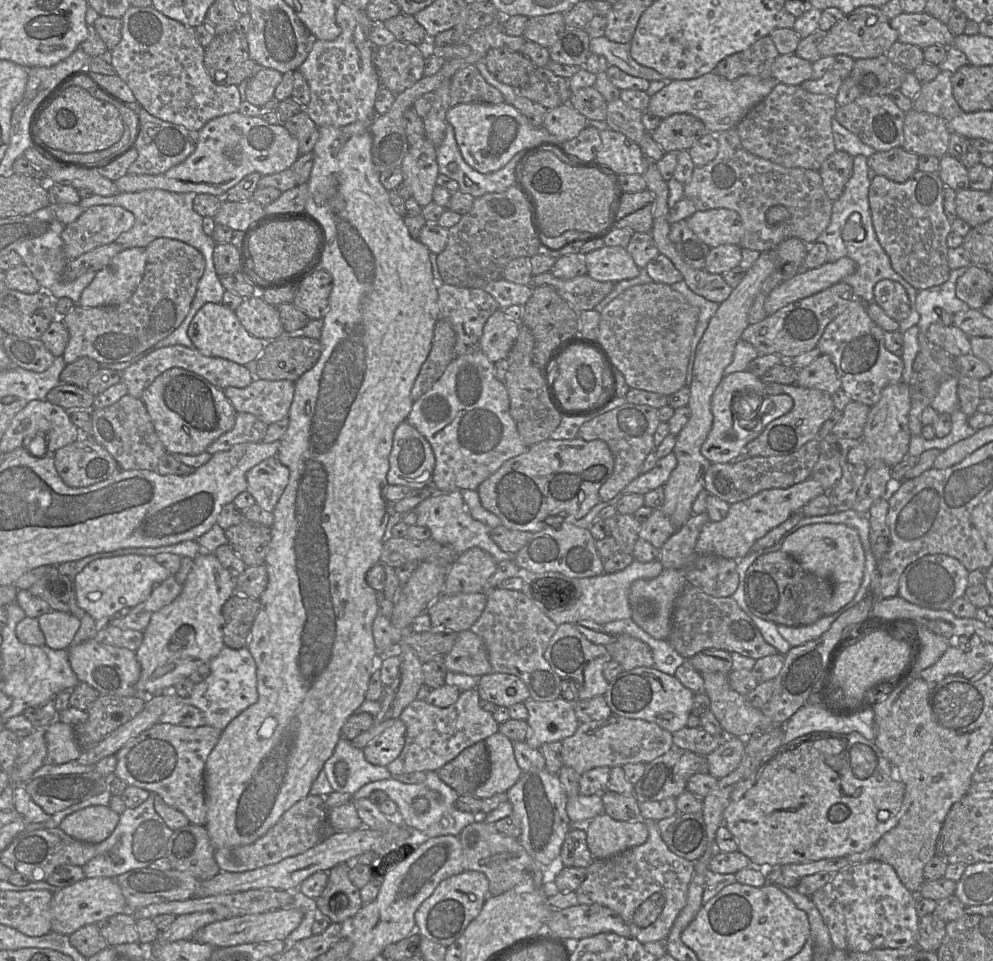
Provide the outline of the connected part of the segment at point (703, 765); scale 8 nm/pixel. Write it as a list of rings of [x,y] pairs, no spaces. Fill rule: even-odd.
[[[673,747],[667,753],[646,764],[643,776],[634,784],[633,796],[639,803],[656,802],[670,797],[676,798],[686,790],[691,776],[697,773],[708,773],[706,756]]]

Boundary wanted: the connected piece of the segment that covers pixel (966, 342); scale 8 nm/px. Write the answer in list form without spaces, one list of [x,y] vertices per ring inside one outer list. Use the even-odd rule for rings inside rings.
[[[931,324],[926,337],[931,344],[942,348],[954,358],[972,354],[970,337],[954,325]]]

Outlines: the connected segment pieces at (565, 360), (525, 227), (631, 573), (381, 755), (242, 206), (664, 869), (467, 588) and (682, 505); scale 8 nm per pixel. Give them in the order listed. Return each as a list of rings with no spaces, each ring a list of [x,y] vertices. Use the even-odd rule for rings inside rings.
[[[575,345],[559,359],[559,374],[554,381],[556,394],[565,408],[590,409],[603,398],[605,364],[602,356],[593,348]]]
[[[512,185],[501,193],[488,193],[475,198],[471,210],[448,230],[445,249],[436,255],[444,284],[456,287],[479,287],[502,278],[505,266],[519,257],[531,258],[542,251],[529,204]]]
[[[659,560],[651,562],[633,562],[625,569],[612,573],[603,573],[599,576],[585,578],[570,578],[558,572],[543,573],[547,577],[559,578],[570,582],[576,588],[576,594],[571,603],[556,607],[554,609],[546,609],[541,607],[543,613],[548,616],[557,626],[565,623],[575,623],[578,621],[593,621],[598,624],[606,624],[615,622],[615,620],[625,620],[631,618],[631,608],[629,605],[628,594],[632,583],[639,579],[653,579],[660,575],[663,566]]]
[[[399,718],[363,748],[365,759],[373,765],[387,766],[401,753],[406,727]]]
[[[222,199],[222,204],[214,216],[215,223],[229,226],[234,231],[249,231],[265,213],[264,206],[253,199],[232,202]]]
[[[645,820],[645,824],[648,829],[645,843],[610,858],[595,860],[586,868],[586,878],[575,891],[579,904],[599,904],[617,912],[630,928],[632,937],[642,944],[664,942],[667,939],[676,918],[686,904],[688,886],[695,869],[695,862],[670,851],[660,835],[657,821]]]
[[[472,547],[457,556],[446,576],[443,594],[484,593],[497,561],[486,551]]]
[[[775,250],[760,252],[757,260],[745,272],[739,285],[733,288],[730,296],[719,304],[719,308],[711,318],[695,352],[690,354],[686,386],[690,392],[687,407],[690,409],[691,415],[685,427],[676,436],[672,453],[677,459],[677,465],[663,486],[664,502],[659,508],[676,529],[681,528],[693,515],[693,503],[698,495],[705,490],[705,474],[711,463],[701,454],[701,446],[713,425],[711,399],[724,376],[726,367],[733,360],[737,342],[742,338],[744,330],[749,325],[749,310],[763,283],[774,271],[775,265]]]

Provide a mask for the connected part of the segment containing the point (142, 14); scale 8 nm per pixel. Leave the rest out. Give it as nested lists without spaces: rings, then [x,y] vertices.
[[[131,6],[121,20],[121,40],[110,51],[110,64],[145,111],[161,120],[196,131],[211,119],[239,111],[242,98],[238,85],[218,85],[211,80],[204,66],[205,48],[197,41],[195,28],[170,19],[153,7]]]

